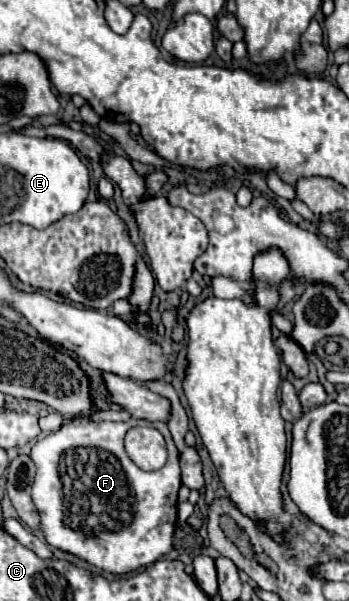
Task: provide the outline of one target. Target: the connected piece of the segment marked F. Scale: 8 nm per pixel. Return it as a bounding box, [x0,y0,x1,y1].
[31,418,181,574]

